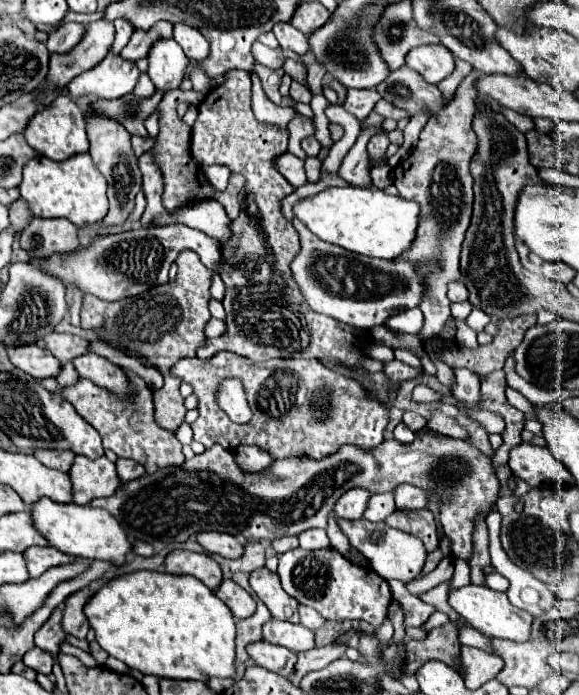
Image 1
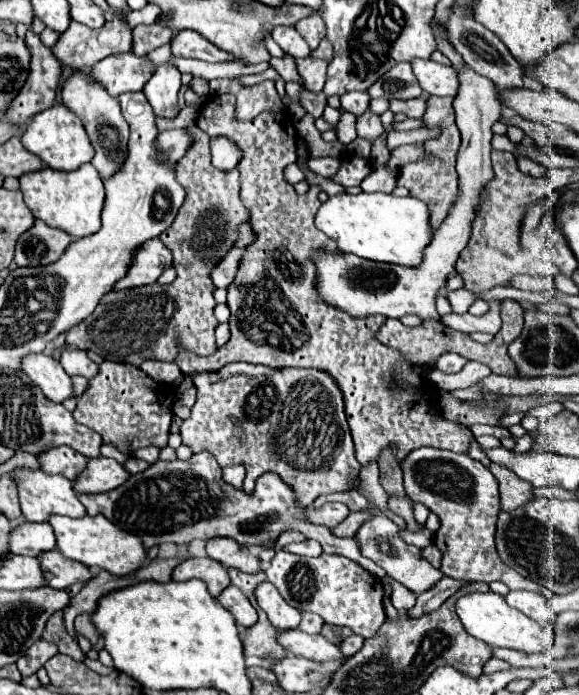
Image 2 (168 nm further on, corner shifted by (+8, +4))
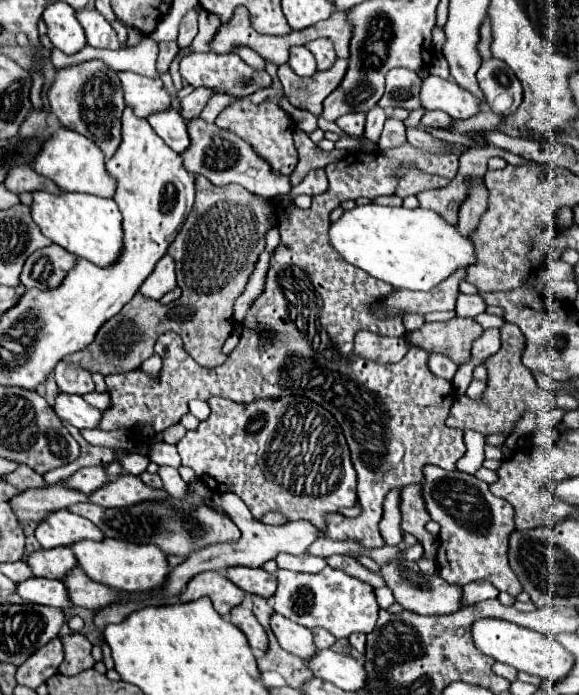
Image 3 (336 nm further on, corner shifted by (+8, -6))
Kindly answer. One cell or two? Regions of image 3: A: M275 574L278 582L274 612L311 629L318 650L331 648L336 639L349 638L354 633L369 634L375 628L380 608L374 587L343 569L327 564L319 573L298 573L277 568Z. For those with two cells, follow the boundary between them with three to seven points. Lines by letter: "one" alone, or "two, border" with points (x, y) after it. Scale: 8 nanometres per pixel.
A: two, border (312, 630), (316, 626), (322, 627), (336, 638)

